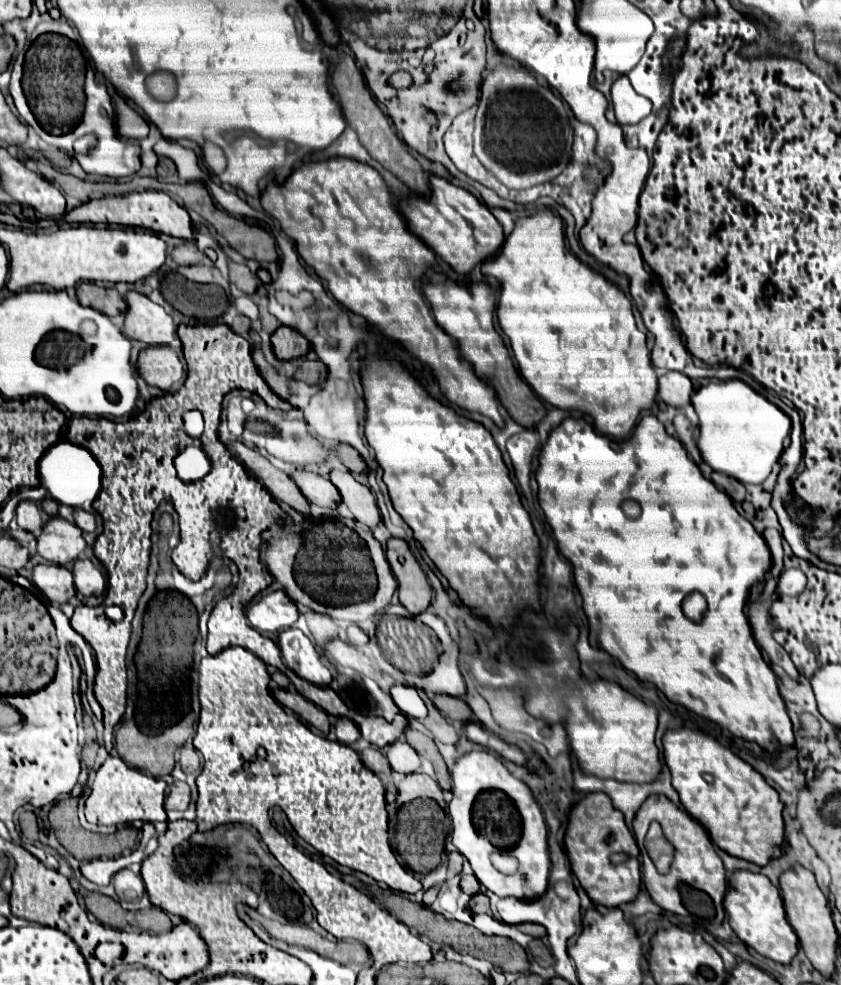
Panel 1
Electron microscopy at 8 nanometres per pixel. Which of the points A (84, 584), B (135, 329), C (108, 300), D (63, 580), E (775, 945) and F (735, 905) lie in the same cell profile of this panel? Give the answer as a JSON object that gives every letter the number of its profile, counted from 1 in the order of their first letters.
{"A":1,"B":2,"C":3,"D":4,"E":5,"F":5}

